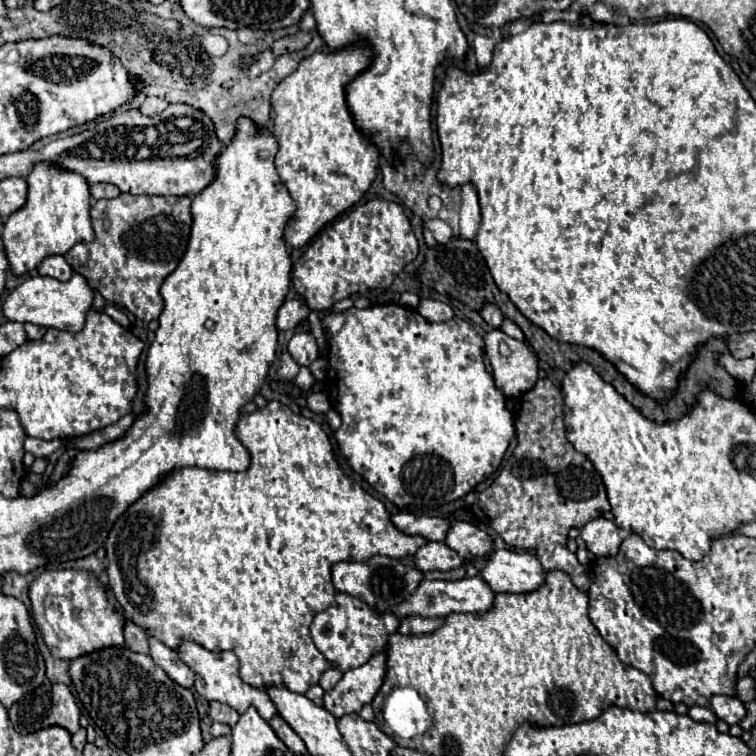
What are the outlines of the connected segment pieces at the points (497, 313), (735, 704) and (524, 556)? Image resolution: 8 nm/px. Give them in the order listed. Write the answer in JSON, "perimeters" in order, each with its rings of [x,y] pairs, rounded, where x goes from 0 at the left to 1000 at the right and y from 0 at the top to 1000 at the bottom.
{"perimeters":[[[[642,402],[642,405],[636,407],[636,418],[639,418],[639,423],[642,423],[647,431],[652,431],[652,434],[660,434],[663,426],[665,426],[665,415],[663,415],[663,410],[660,410],[655,402]]],[[[943,921],[940,939],[951,952],[959,952],[962,958],[978,958],[988,944],[985,931],[972,921]]],[[[655,728],[636,762],[655,783],[697,786],[721,772],[721,751],[705,730],[694,728]]]]}

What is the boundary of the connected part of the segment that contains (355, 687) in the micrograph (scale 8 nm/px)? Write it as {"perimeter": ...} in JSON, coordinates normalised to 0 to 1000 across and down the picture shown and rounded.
{"perimeter":[[[507,857],[485,878],[464,884],[448,899],[448,905],[430,915],[427,934],[443,947],[451,950],[464,942],[475,942],[483,931],[488,931],[501,915],[512,889],[512,860]]]}

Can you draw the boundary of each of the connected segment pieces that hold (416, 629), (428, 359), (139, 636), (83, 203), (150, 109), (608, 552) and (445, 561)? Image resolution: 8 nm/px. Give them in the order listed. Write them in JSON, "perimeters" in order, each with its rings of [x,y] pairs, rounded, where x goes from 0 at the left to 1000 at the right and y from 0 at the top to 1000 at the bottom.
{"perimeters":[[[[544,815],[544,820],[533,820],[533,825],[528,825],[525,836],[528,839],[570,839],[575,836],[589,817],[570,817],[570,820],[560,820],[560,815]]],[[[528,402],[491,405],[483,410],[462,407],[456,413],[435,413],[427,418],[425,429],[427,429],[430,444],[435,452],[435,471],[433,471],[433,476],[435,476],[435,484],[433,484],[435,524],[454,556],[448,569],[443,569],[448,598],[456,606],[456,611],[467,619],[467,624],[478,627],[512,661],[517,661],[528,672],[544,669],[544,667],[583,669],[583,667],[599,664],[599,661],[620,653],[634,638],[639,638],[644,630],[649,630],[660,619],[660,614],[673,593],[673,585],[681,577],[681,561],[679,561],[679,548],[671,542],[671,524],[652,508],[652,497],[642,487],[642,479],[639,479],[642,452],[623,429],[618,429],[610,421],[599,421],[594,426],[567,426],[552,410],[544,410],[544,407],[536,407]]],[[[173,820],[165,823],[165,847],[171,852],[171,857],[176,862],[189,862],[189,865],[197,865],[197,857],[194,857],[194,839],[181,828],[176,825]]],[[[54,214],[36,233],[36,243],[36,270],[9,288],[1,310],[4,331],[20,365],[49,357],[62,339],[86,336],[102,320],[120,320],[126,315],[118,288],[120,257],[110,233]]],[[[194,130],[189,138],[187,138],[187,151],[189,153],[208,153],[210,148],[216,148],[218,143],[221,143],[224,138],[218,135],[218,132],[213,132],[213,130]]],[[[787,685],[776,690],[769,701],[769,712],[776,720],[779,730],[787,735],[813,735],[819,730],[821,720],[821,704],[819,698],[800,685]]],[[[565,717],[560,725],[552,728],[546,743],[549,751],[554,751],[557,757],[599,754],[615,746],[615,741],[599,725],[591,725],[591,720],[586,717]]]]}

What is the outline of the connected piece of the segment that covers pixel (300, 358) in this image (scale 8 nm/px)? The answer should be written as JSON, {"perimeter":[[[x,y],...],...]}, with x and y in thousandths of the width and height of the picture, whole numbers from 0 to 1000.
{"perimeter":[[[396,439],[390,442],[382,455],[380,455],[382,468],[388,471],[388,476],[396,484],[409,484],[414,476],[422,474],[422,463],[419,463],[419,452],[411,444],[411,439]]]}

